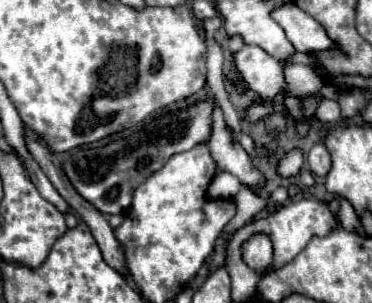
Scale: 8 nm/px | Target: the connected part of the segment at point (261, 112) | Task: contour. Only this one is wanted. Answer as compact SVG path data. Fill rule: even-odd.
M262 100L258 102L258 104L252 104L250 108L248 108L248 120L250 122L256 122L256 120L260 120L260 118L266 118L268 114L272 114L274 112L274 108L270 108L270 104L262 104Z

